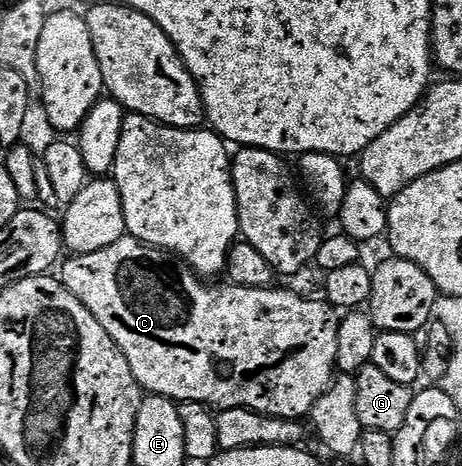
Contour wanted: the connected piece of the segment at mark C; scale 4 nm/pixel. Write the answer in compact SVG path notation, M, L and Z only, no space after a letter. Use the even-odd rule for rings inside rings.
M127 234L114 246L106 246L106 250L98 250L94 254L85 256L73 255L65 259L59 265L58 276L64 287L74 289L76 297L81 300L102 322L106 334L114 338L114 342L122 350L126 362L130 362L130 370L134 374L136 383L140 385L145 393L154 396L165 396L168 400L177 402L187 402L190 404L207 404L209 409L223 410L226 408L249 408L255 412L260 412L263 416L277 416L283 420L303 421L311 417L314 406L322 394L331 386L333 380L338 375L336 366L336 355L338 354L338 332L340 320L331 304L320 300L307 300L304 296L299 296L296 292L287 292L279 286L267 288L240 288L235 286L225 286L226 288L211 288L211 283L205 282L197 276L183 260L173 258L169 253L154 248L150 244L142 244Z

